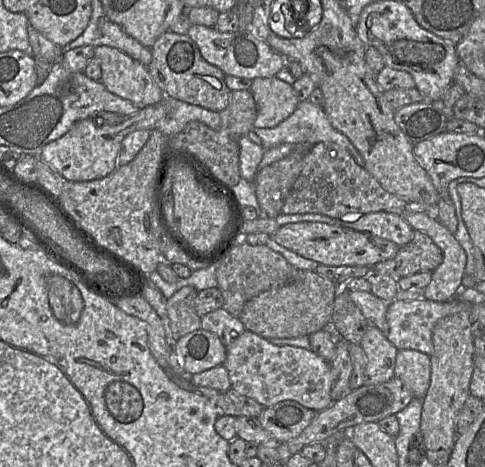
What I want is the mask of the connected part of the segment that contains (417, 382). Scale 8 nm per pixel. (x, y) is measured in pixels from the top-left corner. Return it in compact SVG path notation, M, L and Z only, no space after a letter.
M398 350L394 376L403 382L414 398L424 398L431 381L430 356L418 350Z

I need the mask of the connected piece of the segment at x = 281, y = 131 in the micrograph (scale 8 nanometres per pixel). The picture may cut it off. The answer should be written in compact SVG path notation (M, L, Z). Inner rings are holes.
M308 100L301 101L295 111L284 121L273 128L252 129L262 140L262 146L265 149L262 160L258 166L258 171L286 156L288 156L294 147L312 147L319 142L334 142L342 146L354 158L355 162L364 167L364 160L350 140L341 132L336 130L329 121L322 106L315 105Z

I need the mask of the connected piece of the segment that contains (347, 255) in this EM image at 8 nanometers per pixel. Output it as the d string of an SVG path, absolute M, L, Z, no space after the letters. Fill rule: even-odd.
M294 222L280 226L270 235L278 244L296 254L326 266L366 266L392 259L400 249L394 242L369 232L359 232L323 222Z

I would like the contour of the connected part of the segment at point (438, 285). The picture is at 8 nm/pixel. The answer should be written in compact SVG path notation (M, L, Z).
M407 204L402 217L414 229L428 235L440 248L443 254L442 263L432 272L430 283L424 289L424 298L431 301L445 302L458 295L462 288L462 279L467 262L466 253L455 236L443 226L435 217L423 209L415 209Z

